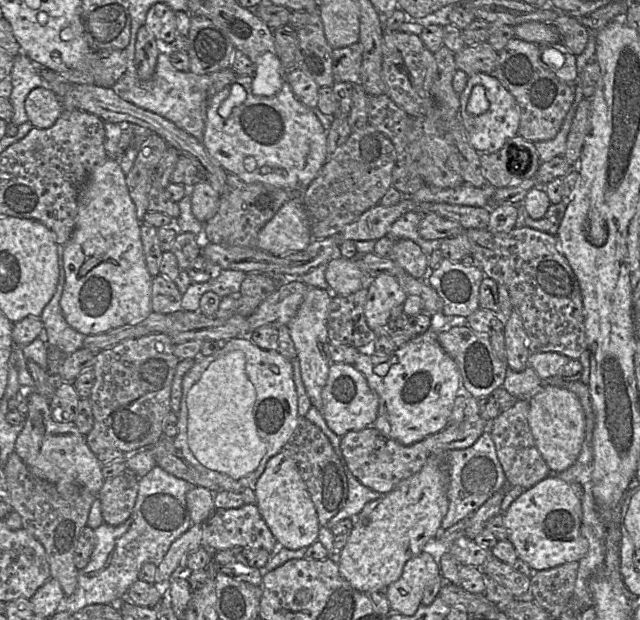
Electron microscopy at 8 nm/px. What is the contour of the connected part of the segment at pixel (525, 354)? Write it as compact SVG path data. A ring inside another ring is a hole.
M513 310L504 323L506 364L515 372L521 372L528 366L530 351L527 347L527 335L521 317Z

